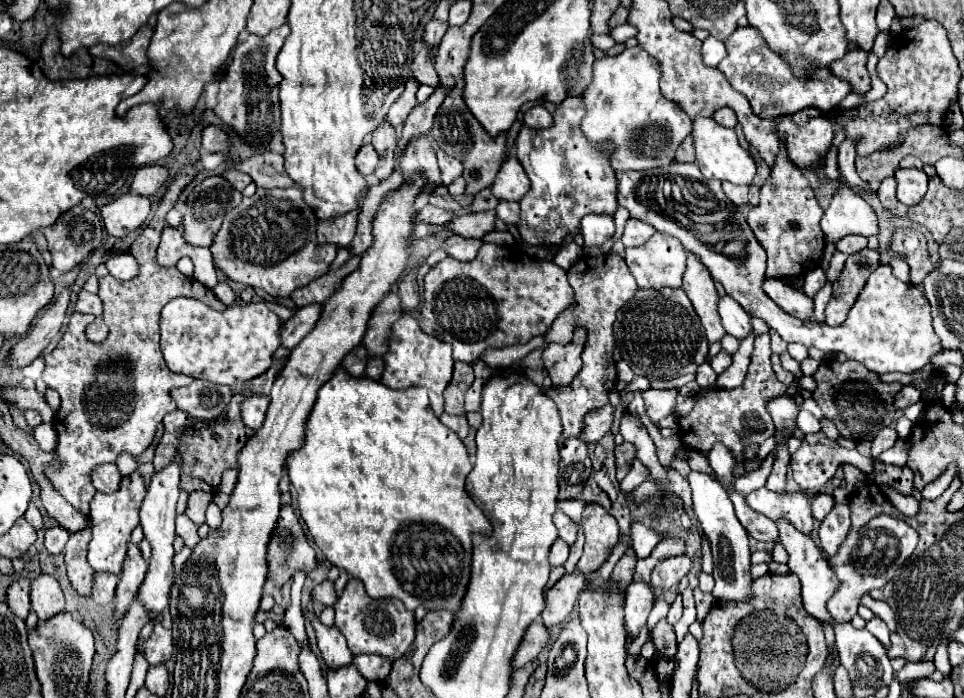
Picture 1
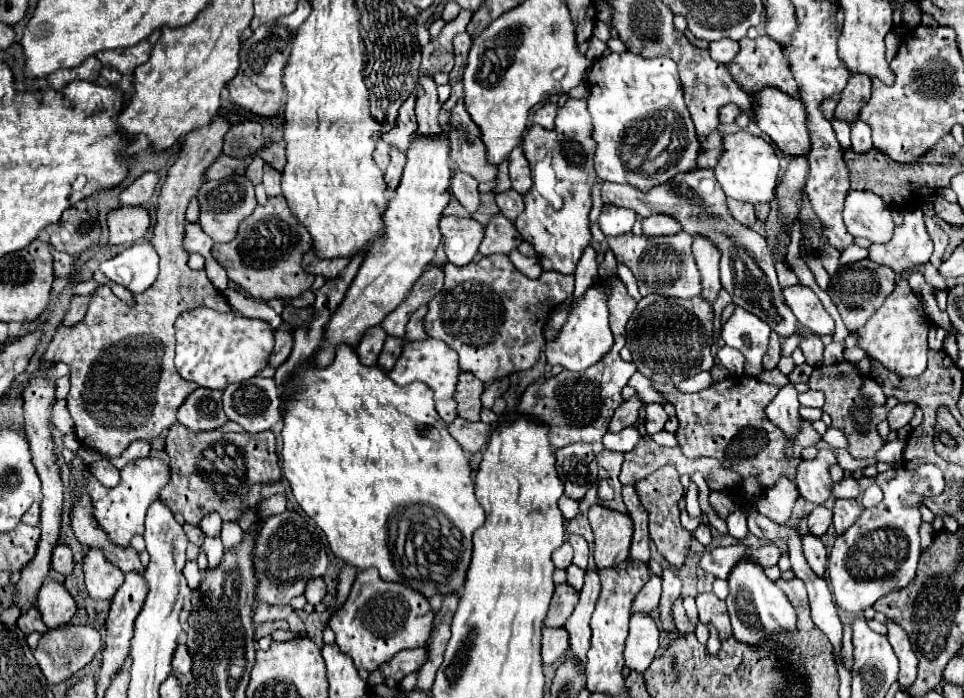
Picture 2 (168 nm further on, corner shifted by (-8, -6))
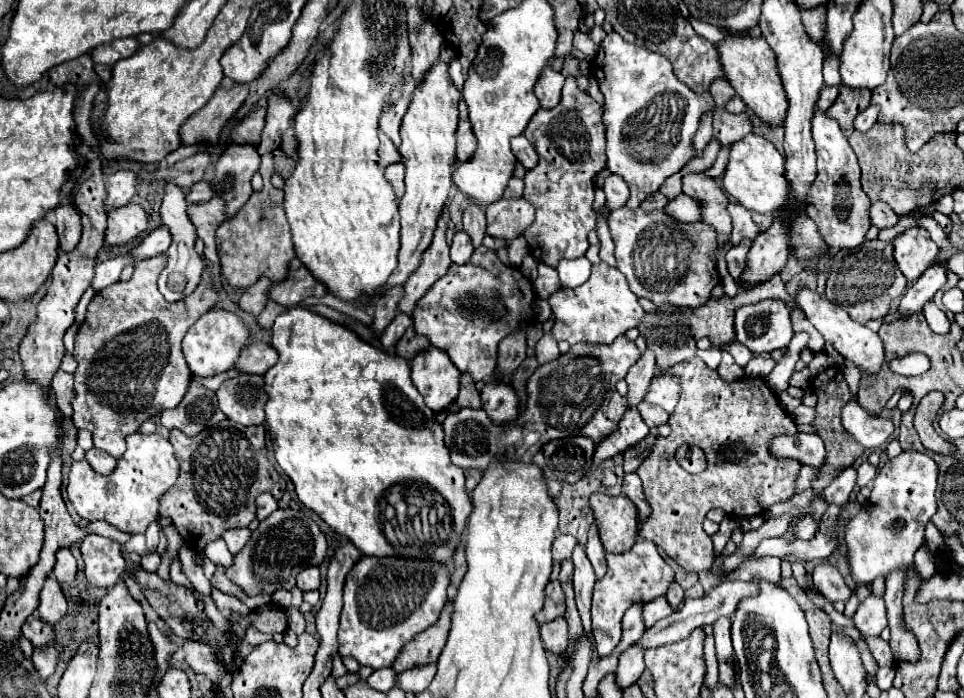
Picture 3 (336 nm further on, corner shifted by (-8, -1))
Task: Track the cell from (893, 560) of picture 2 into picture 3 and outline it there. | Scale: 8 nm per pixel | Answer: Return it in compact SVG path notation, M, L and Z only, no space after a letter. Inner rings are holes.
M902 451L878 471L868 503L844 529L848 563L856 583L870 585L878 575L886 577L892 569L914 563L914 553L924 543L924 527L936 513L936 481L936 463L918 451Z

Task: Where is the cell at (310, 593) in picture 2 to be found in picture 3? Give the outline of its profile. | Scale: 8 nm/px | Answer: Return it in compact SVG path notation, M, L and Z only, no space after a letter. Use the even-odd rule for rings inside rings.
M308 567L304 569L304 573L300 573L300 577L296 577L296 585L302 591L312 591L320 587L320 571L318 567Z

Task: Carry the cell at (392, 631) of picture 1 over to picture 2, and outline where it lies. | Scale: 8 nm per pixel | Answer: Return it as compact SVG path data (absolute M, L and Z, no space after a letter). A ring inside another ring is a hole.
M368 568L358 572L350 596L328 624L336 634L336 644L354 660L354 666L358 670L366 668L374 672L382 662L388 662L400 650L426 646L432 632L432 620L434 612L422 594L402 584L384 582L374 568Z

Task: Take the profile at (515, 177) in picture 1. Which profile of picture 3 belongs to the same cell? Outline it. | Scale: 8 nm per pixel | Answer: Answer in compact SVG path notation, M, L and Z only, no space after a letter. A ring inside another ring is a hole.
M518 135L512 139L512 153L516 155L516 159L526 167L526 169L532 169L536 163L538 163L538 153L534 149L534 145L524 137L524 135Z

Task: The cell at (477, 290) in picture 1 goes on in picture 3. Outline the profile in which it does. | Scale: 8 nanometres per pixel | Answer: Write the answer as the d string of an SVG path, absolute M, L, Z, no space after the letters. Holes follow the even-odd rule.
M480 247L468 263L452 263L448 273L438 279L436 285L432 285L432 289L428 289L428 293L418 301L412 313L414 331L426 337L434 347L446 351L460 371L470 373L474 381L482 381L496 369L498 343L518 327L522 315L530 315L530 303L534 301L536 293L532 283L518 269L510 269L500 263L494 251ZM496 295L500 295L508 307L508 315L492 321L488 319L488 313Z

